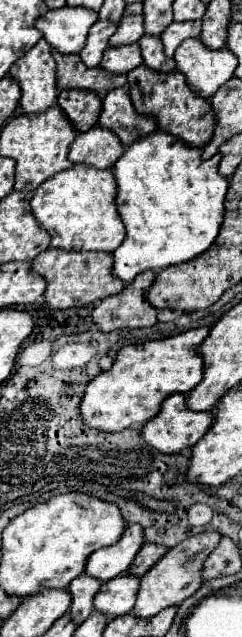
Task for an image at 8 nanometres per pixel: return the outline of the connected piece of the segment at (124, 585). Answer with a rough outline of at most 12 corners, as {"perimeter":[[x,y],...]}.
{"perimeter":[[121,575],[93,597],[99,613],[119,617],[133,609],[139,579]]}

